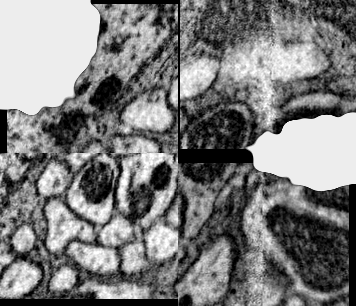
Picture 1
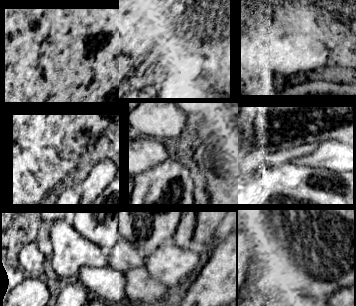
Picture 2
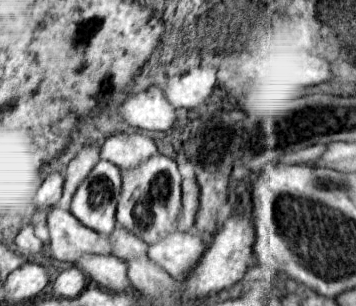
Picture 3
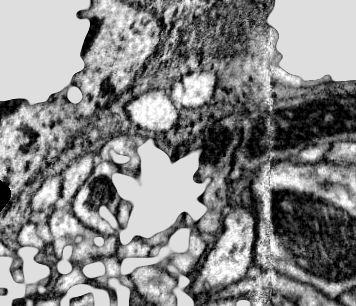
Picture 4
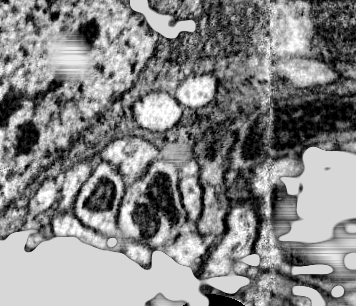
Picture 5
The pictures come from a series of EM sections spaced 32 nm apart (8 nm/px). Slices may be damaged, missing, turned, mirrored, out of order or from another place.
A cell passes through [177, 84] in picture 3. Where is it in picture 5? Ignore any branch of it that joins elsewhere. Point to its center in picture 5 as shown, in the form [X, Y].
[196, 92]

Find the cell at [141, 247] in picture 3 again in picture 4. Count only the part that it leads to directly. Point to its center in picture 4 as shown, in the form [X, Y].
[131, 250]

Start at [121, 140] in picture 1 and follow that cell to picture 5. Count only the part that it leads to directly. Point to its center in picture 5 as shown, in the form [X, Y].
[132, 157]

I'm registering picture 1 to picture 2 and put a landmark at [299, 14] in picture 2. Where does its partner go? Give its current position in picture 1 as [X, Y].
[301, 23]

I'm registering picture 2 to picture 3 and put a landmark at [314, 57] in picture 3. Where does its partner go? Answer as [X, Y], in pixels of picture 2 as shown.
[314, 43]

